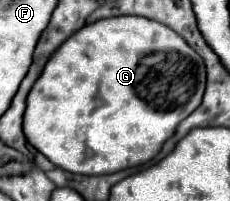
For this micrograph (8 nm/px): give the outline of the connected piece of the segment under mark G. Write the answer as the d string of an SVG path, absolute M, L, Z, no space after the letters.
M113 16L113 18L97 20L93 24L83 26L71 38L67 38L63 42L63 46L59 46L59 50L55 50L55 54L49 58L47 66L43 68L41 76L35 80L35 86L31 88L31 92L27 96L27 110L25 110L25 116L23 116L23 134L25 134L27 142L37 152L41 152L49 162L53 162L55 166L59 166L59 168L63 168L71 174L85 174L85 176L113 174L113 172L119 172L119 170L125 170L125 168L145 164L151 158L155 158L159 154L161 146L165 144L165 140L171 138L171 134L175 132L179 122L185 120L201 104L203 92L205 92L205 64L203 64L203 58L177 32L173 32L165 24L159 24L159 22L143 18L143 16Z

